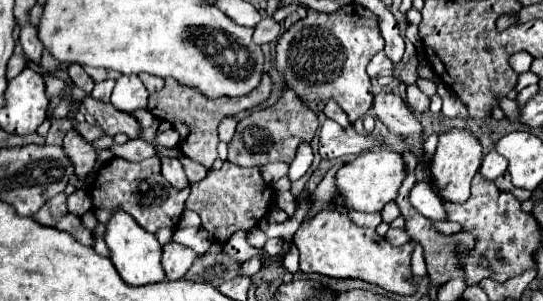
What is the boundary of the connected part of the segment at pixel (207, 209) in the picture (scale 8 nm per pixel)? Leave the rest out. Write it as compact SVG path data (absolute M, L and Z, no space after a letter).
M227 161L219 171L211 169L203 181L191 185L191 195L185 207L195 211L203 221L203 229L213 239L219 239L223 243L231 237L233 231L249 231L269 215L269 211L273 209L273 189L265 185L259 167L245 169Z

